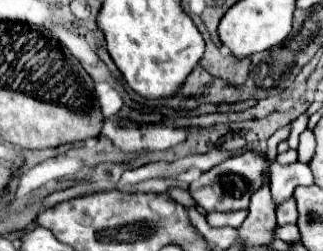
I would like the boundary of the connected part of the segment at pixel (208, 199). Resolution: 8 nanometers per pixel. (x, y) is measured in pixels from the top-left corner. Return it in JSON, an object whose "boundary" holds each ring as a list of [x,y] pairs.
{"boundary":[[[246,151],[242,155],[236,155],[232,159],[226,159],[224,163],[212,167],[210,171],[204,171],[196,181],[190,183],[188,193],[196,201],[198,207],[202,207],[206,213],[230,213],[230,211],[240,211],[248,209],[250,195],[260,189],[262,185],[262,171],[264,171],[264,155],[258,155],[254,151]]]}

